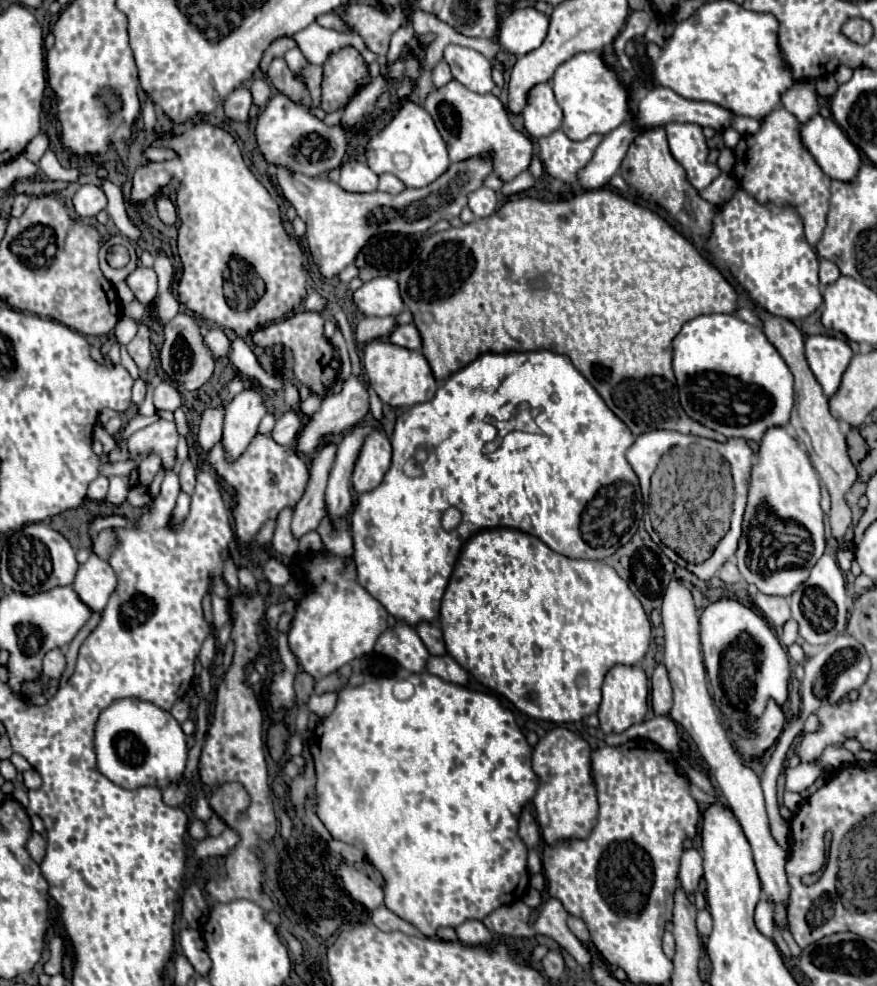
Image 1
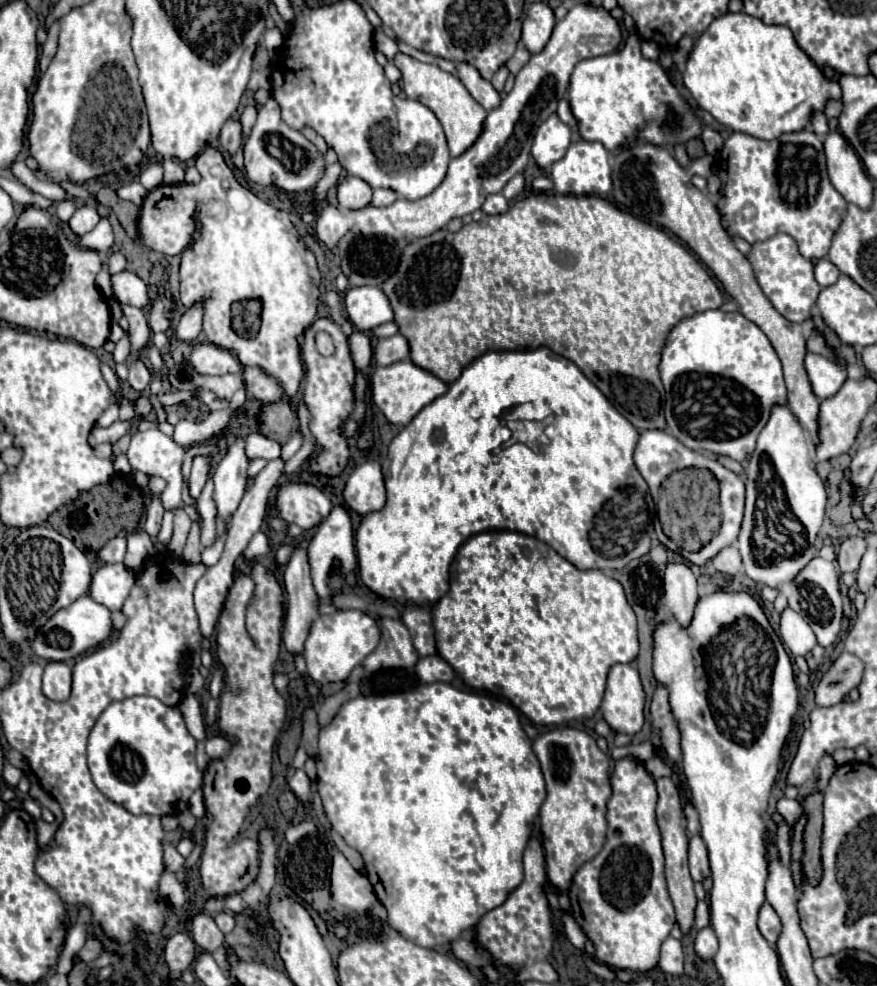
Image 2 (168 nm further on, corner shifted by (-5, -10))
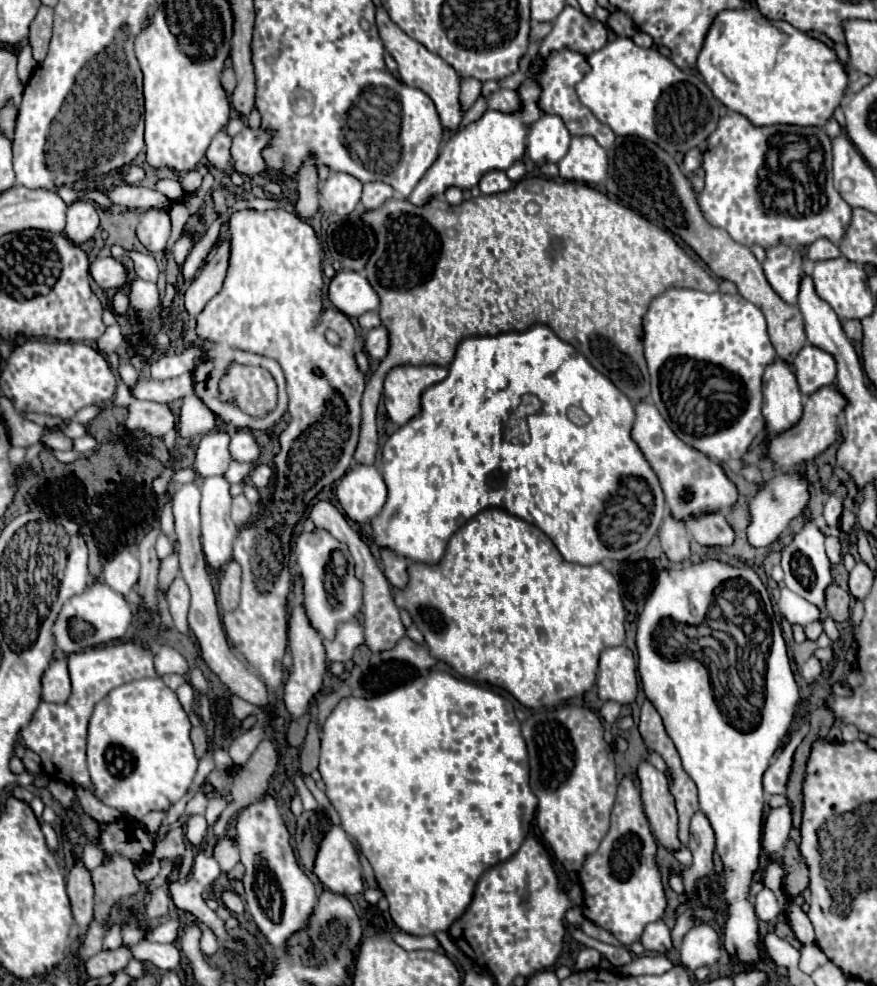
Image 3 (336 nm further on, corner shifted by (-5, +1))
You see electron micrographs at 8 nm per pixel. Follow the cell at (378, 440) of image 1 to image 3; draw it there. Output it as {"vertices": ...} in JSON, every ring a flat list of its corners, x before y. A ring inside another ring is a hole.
{"vertices":[[356,466,336,486,336,498,350,520,368,524,386,502,386,484,376,466]]}

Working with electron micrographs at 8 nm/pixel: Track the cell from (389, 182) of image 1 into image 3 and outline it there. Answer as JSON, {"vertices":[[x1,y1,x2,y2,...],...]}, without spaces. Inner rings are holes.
{"vertices":[[368,182,364,184,364,190,362,190,362,198,360,198,360,204,366,208,366,210,372,210,372,208,378,208,382,206,388,198,392,198,396,192,392,186,384,184,384,182]]}

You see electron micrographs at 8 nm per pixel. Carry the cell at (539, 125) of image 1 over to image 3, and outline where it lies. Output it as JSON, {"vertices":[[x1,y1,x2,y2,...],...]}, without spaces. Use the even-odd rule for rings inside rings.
{"vertices":[[542,114,542,118,530,126,526,150,534,164,542,166,546,162,558,162,566,156,568,146,570,134,558,116]]}

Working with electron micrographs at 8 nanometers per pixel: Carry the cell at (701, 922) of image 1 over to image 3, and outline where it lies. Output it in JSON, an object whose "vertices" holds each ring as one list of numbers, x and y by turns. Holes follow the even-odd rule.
{"vertices":[[708,924,694,926,682,940,680,962,688,970,714,966,720,958,720,936]]}

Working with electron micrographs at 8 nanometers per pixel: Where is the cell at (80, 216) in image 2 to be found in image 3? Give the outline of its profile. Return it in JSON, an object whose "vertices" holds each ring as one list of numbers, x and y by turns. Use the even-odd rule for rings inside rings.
{"vertices":[[78,200,68,208,68,220,66,220,64,234,74,244,84,244,94,236,98,222,100,220,98,220,94,204,86,202,86,200]]}

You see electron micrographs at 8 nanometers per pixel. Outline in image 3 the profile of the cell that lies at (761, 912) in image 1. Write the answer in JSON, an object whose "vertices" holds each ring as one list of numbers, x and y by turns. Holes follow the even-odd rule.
{"vertices":[[762,888,758,894,756,894,756,900,754,900,754,910,756,910,756,916,764,922,776,922,778,914,780,914,780,904,774,896,774,892,770,888]]}

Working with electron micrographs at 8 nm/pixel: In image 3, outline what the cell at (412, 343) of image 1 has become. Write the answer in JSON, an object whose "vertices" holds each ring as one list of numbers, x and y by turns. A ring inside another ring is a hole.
{"vertices":[[384,326,368,330,364,334,364,346,366,346,368,356,372,356,376,360,382,360,388,352,388,330]]}

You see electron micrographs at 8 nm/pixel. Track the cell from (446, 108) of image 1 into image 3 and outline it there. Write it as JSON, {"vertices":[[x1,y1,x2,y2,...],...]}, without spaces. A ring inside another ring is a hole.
{"vertices":[[382,6,376,8,376,26,380,30,380,38,384,42,384,48,388,50,388,54,396,60,398,64,398,74,402,78,404,84,410,86,410,78,412,78,412,86,422,90,424,94,428,94,438,110,438,116,442,120,442,126,446,130,456,130,460,120,462,120,462,110,460,110,460,78,454,72,454,68,450,64,446,64,442,58,438,58,438,54,428,52,418,40,410,38,408,34,404,34,386,14,386,10]]}

